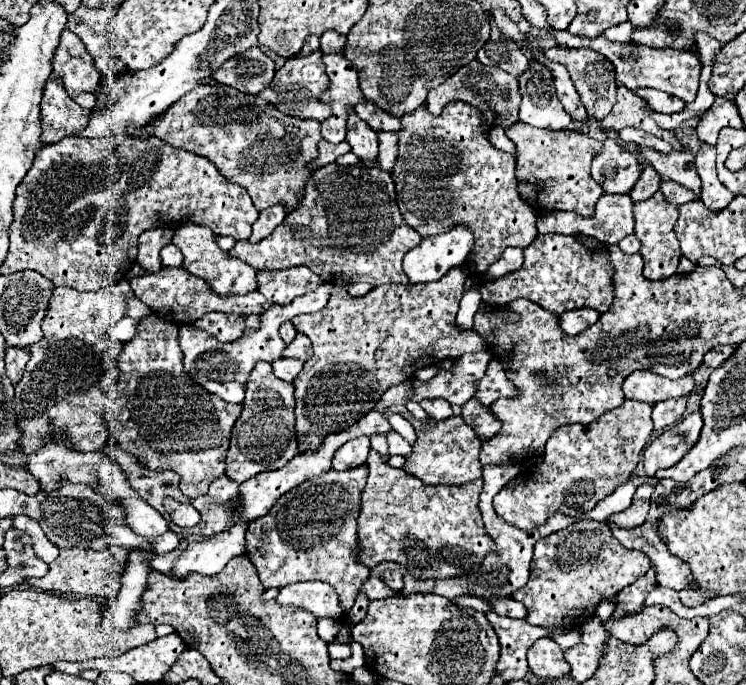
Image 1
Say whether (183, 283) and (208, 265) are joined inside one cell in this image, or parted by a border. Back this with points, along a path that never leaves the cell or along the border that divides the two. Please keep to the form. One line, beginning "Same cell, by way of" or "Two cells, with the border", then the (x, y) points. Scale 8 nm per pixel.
Two cells, with the border (183, 267), (190, 274), (194, 274), (194, 276), (206, 281), (214, 289), (214, 292), (221, 297), (241, 296), (257, 291)

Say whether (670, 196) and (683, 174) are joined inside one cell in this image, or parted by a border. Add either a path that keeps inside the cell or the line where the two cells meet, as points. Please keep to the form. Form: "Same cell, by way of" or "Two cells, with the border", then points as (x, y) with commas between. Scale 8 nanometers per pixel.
Two cells, with the border (663, 179), (677, 182), (680, 186), (685, 186), (694, 193), (695, 199)

